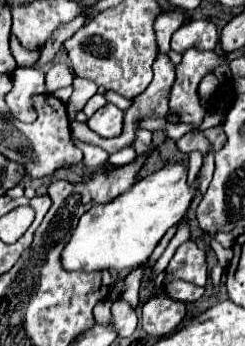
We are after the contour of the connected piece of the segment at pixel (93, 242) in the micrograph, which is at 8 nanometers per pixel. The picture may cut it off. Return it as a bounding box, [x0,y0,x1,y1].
[60,163,198,271]

